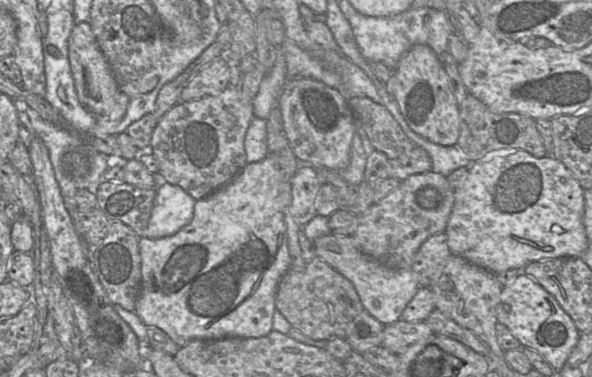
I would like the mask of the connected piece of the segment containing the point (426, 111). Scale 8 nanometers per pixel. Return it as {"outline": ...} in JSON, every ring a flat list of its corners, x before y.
{"outline":[[415,45,401,57,395,72,394,97,409,128,435,144,456,146,460,133,459,105,439,56,427,45]]}

